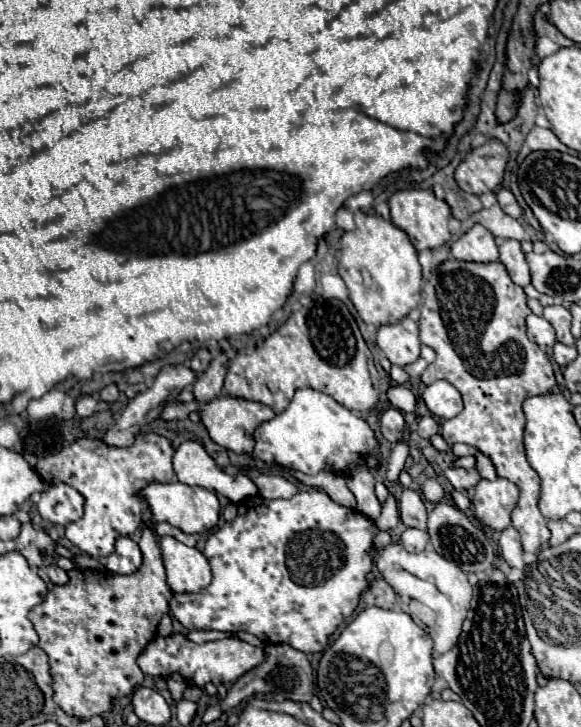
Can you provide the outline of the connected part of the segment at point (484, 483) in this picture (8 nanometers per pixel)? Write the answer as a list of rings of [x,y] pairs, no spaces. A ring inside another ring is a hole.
[[[501,477],[495,481],[481,479],[473,497],[475,517],[487,527],[503,531],[511,525],[511,511],[517,503],[517,497],[519,491],[511,481]]]

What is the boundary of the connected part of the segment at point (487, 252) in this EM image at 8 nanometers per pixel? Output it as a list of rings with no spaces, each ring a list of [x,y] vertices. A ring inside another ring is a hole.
[[[475,225],[451,245],[451,255],[457,261],[493,263],[499,259],[499,249],[495,237],[491,237],[491,233],[483,229],[483,225]]]

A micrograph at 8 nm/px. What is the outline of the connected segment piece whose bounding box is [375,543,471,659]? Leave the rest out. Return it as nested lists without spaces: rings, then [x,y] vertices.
[[[399,543],[385,547],[377,555],[375,565],[381,571],[383,579],[399,595],[401,609],[409,613],[415,619],[415,623],[431,635],[433,657],[437,659],[443,653],[447,653],[459,639],[471,603],[471,585],[467,581],[467,575],[459,569],[459,565],[443,559],[435,551],[407,553]]]

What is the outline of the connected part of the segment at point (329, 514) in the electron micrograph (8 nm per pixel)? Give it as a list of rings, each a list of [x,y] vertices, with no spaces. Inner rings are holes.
[[[321,489],[301,491],[291,499],[261,499],[259,505],[255,505],[255,497],[249,497],[239,505],[237,519],[213,531],[205,543],[203,553],[213,571],[211,585],[199,593],[173,595],[171,613],[185,629],[247,631],[263,643],[287,643],[303,653],[319,653],[335,629],[353,615],[361,591],[369,585],[367,573],[373,567],[375,553],[371,549],[377,533],[375,523],[359,511],[335,503]]]

